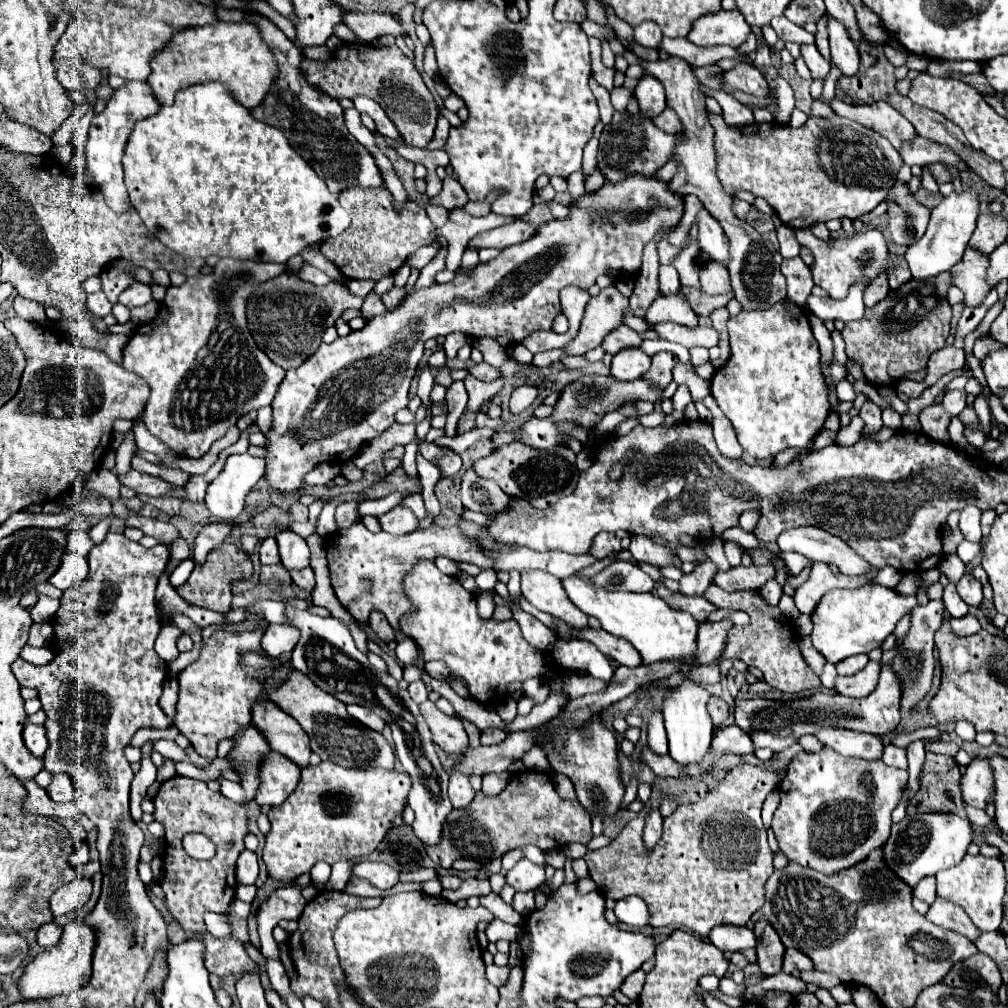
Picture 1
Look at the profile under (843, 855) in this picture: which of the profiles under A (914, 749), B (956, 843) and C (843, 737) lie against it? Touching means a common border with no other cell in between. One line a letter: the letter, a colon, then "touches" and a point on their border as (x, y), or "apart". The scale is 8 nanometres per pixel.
A: touches (908, 778)
B: touches (888, 834)
C: touches (850, 756)

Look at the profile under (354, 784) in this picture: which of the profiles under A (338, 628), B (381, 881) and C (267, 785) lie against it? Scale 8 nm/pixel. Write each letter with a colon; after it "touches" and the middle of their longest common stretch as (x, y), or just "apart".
A: touches (411, 785)
B: touches (361, 858)
C: touches (291, 791)

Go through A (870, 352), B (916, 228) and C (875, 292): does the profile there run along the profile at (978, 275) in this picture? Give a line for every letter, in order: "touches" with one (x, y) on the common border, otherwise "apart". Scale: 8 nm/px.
A: touches (952, 277)
B: apart
C: apart

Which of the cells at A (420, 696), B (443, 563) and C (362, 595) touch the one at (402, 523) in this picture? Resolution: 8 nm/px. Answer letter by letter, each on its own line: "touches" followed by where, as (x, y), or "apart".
A: apart
B: apart
C: touches (398, 535)

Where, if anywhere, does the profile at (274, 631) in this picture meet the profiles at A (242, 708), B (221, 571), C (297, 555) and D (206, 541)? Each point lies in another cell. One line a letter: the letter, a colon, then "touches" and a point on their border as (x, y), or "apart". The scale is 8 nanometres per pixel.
A: touches (260, 641)
B: apart
C: apart
D: apart

